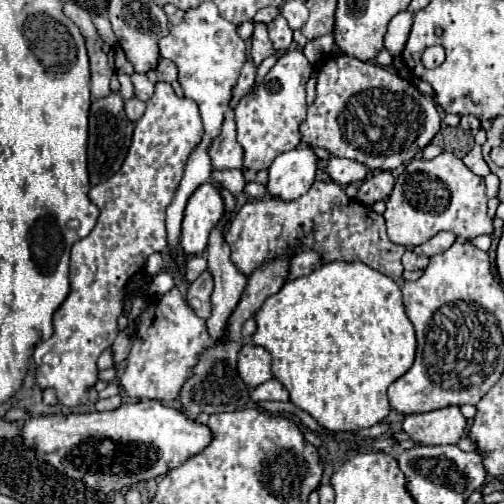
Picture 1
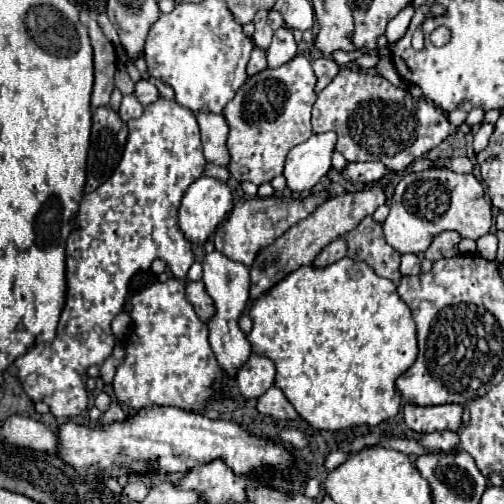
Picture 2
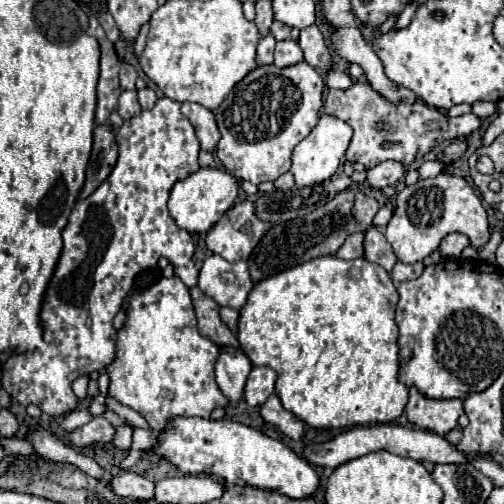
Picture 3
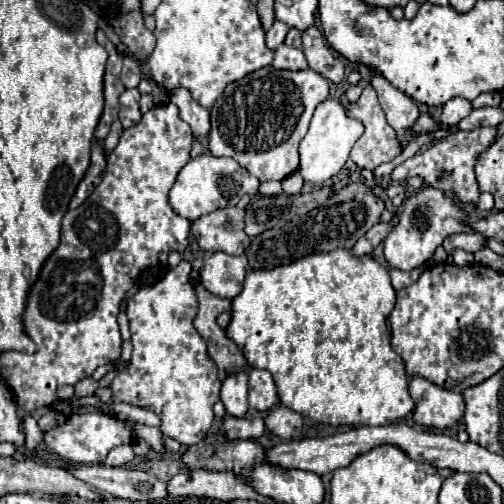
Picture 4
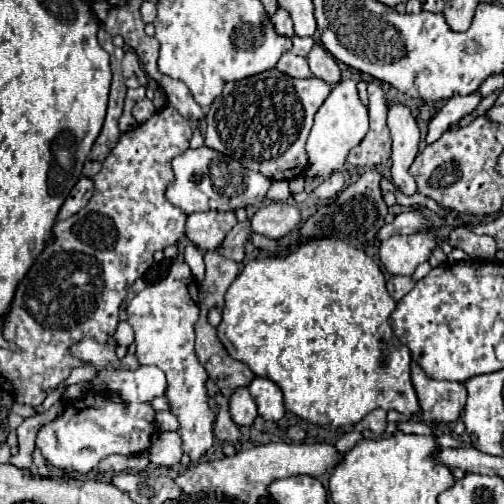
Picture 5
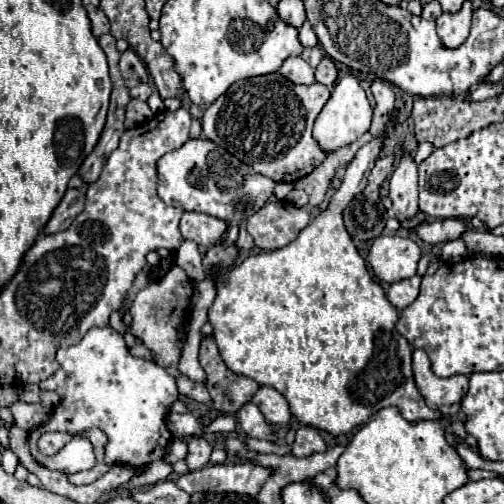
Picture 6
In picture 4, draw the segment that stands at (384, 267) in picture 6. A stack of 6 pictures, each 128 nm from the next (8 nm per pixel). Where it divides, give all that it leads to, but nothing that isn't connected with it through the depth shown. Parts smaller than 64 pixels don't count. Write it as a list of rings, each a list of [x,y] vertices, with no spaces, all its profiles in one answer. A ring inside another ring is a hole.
[[[424,186],[404,200],[400,220],[384,240],[384,256],[392,268],[414,270],[416,266],[432,258],[434,250],[442,244],[446,236],[456,232],[476,232],[468,224],[468,212],[464,210],[464,206],[448,198],[446,192],[440,192],[432,186]]]

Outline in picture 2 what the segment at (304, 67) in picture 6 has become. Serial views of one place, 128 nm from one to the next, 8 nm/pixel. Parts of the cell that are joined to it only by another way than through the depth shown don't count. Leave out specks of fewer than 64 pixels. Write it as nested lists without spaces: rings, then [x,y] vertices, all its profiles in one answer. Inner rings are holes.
[[[282,26],[274,32],[272,44],[266,50],[268,68],[278,68],[278,66],[290,62],[294,56],[296,56],[296,40],[294,40],[292,32]]]

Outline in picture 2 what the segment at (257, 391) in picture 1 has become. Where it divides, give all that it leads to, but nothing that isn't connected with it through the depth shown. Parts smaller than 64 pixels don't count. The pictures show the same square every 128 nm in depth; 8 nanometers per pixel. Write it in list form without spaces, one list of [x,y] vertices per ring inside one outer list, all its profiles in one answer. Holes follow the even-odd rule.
[[[278,386],[268,388],[258,398],[256,408],[258,408],[258,412],[268,414],[268,416],[274,416],[274,418],[280,418],[280,420],[290,420],[290,418],[296,418],[298,416],[296,410],[294,410],[294,406],[288,402],[288,398],[284,396],[284,392]]]

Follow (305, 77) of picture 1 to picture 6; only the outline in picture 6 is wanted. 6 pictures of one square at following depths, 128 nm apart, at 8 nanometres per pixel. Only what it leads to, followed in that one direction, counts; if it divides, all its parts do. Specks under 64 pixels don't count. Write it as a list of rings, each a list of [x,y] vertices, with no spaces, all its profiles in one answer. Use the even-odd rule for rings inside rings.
[[[280,72],[238,80],[226,90],[226,94],[222,94],[216,102],[206,108],[202,116],[202,136],[234,154],[240,162],[252,166],[258,174],[272,178],[274,182],[296,182],[314,172],[314,168],[318,168],[326,158],[326,154],[318,148],[316,140],[312,138],[312,124],[320,114],[322,106],[328,102],[328,98],[330,90],[326,86],[318,82],[310,86],[292,84]]]

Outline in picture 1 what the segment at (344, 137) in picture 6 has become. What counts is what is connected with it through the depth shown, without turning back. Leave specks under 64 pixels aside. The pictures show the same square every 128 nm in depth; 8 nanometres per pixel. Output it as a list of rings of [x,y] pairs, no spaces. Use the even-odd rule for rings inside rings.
[[[310,148],[288,150],[268,168],[268,194],[278,200],[296,200],[306,194],[316,174],[316,154]]]

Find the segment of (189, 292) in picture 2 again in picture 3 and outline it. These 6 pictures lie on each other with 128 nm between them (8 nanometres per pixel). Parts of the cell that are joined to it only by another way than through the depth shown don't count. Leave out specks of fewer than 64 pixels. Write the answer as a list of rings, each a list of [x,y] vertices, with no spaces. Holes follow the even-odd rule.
[[[198,286],[190,288],[190,296],[192,296],[192,302],[194,302],[200,334],[210,338],[216,346],[238,346],[236,336],[218,316],[220,306],[210,296],[206,296]]]

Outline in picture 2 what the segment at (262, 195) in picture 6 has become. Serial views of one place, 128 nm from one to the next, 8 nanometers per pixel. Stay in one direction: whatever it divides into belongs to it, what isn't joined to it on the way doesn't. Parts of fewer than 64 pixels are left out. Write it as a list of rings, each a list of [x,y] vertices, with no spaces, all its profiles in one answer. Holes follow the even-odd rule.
[[[200,176],[184,192],[184,198],[178,210],[178,226],[184,232],[188,242],[204,244],[216,232],[216,226],[228,216],[230,210],[232,210],[232,192],[228,184],[210,176]]]

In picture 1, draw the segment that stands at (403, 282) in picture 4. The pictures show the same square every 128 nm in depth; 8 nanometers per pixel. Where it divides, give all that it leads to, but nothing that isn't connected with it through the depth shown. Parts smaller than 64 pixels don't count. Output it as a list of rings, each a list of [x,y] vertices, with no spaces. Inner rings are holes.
[[[406,250],[404,256],[402,256],[402,266],[404,266],[404,270],[420,270],[420,268],[426,268],[428,266],[428,258],[422,260],[422,256],[414,254],[412,250]]]

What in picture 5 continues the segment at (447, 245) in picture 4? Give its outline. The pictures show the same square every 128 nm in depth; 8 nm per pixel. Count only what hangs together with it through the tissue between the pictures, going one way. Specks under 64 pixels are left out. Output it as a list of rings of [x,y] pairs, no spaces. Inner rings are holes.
[[[454,228],[448,236],[450,246],[462,248],[470,258],[476,260],[492,260],[496,254],[496,242],[490,236],[478,236],[468,228]]]

